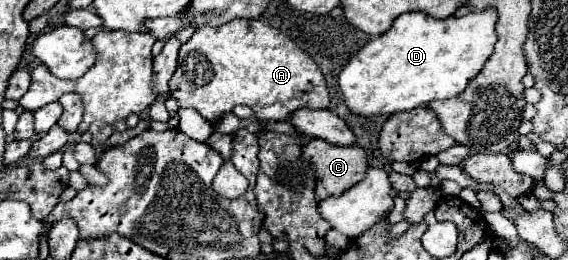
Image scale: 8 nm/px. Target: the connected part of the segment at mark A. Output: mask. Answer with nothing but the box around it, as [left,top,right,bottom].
[169,19,329,121]

